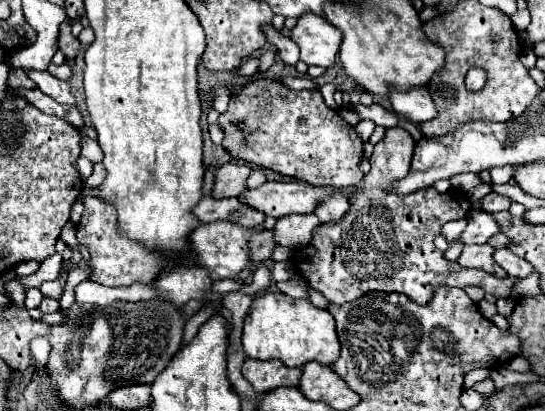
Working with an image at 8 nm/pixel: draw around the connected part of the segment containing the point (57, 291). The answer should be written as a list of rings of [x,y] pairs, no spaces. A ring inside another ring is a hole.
[[[63,267],[63,277],[57,279],[57,281],[51,281],[51,283],[43,283],[39,289],[45,297],[53,297],[53,299],[59,299],[61,293],[63,293],[63,285],[65,285],[65,279],[67,279],[67,271],[69,267]]]

